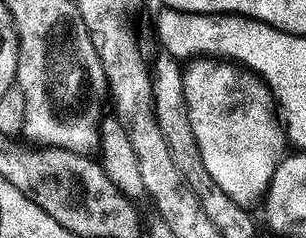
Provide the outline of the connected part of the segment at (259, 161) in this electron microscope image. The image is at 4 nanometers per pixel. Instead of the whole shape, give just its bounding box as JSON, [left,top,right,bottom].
[184,56,286,207]

